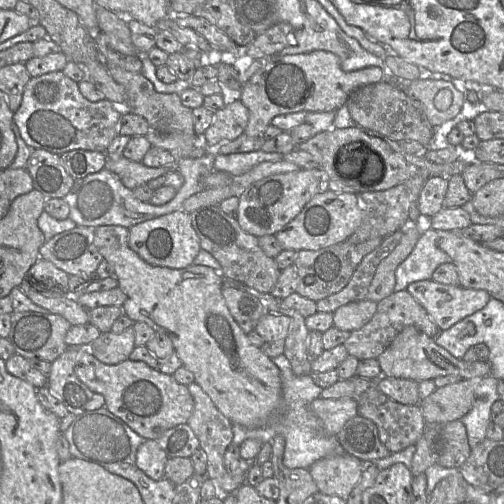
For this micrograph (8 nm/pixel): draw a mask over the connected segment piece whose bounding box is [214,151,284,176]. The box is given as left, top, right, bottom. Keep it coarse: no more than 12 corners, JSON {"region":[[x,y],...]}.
{"region":[[263,151],[216,155],[214,169],[238,176],[262,162],[282,161]]}

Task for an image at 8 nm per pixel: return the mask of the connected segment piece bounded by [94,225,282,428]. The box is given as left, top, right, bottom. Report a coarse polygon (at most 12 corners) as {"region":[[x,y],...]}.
{"region":[[94,229],[127,296],[232,424],[266,426],[281,371],[231,315],[222,277],[151,265]]}

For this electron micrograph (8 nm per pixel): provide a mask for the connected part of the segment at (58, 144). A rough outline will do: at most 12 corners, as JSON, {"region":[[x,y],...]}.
{"region":[[59,71],[30,78],[13,121],[32,149],[105,153],[122,107]]}

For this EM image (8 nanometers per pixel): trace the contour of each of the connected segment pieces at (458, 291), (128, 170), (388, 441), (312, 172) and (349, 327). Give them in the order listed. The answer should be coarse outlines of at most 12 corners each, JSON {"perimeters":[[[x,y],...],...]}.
{"perimeters":[[[412,282],[406,291],[446,330],[481,310],[485,290]],[[122,155],[107,158],[105,169],[134,190],[178,171],[178,164],[151,168]],[[373,384],[355,400],[392,453],[415,445],[427,426],[419,405]],[[321,168],[276,174],[239,196],[236,218],[254,236],[275,235],[316,194]],[[351,302],[333,312],[333,326],[352,332],[367,324],[377,302]]]}

